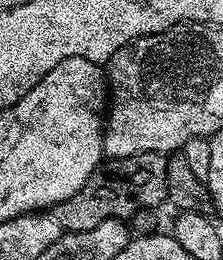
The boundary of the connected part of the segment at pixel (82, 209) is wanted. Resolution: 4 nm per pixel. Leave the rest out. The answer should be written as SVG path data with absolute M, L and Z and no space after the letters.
M144 152L123 158L112 158L103 161L92 176L68 200L52 207L56 219L66 232L84 232L88 228L96 228L96 224L104 224L109 218L129 219L137 209L158 208L161 202L167 201L166 185L168 184L167 155Z

